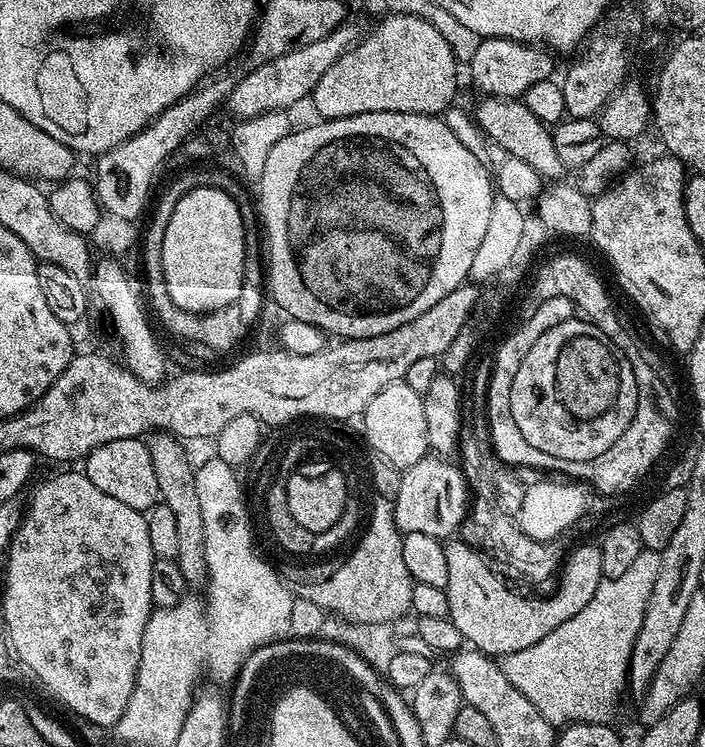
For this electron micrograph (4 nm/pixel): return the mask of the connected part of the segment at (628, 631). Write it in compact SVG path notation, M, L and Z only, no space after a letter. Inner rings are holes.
M642 551L638 559L619 578L601 580L598 590L594 590L594 598L569 618L562 622L558 630L550 630L542 642L534 642L534 646L526 646L526 650L518 650L514 654L503 657L502 667L506 678L534 706L538 714L546 718L553 726L566 724L606 724L613 718L616 707L620 704L620 695L626 692L628 667L632 661L634 642L638 638L638 630L642 630L642 618L646 614L646 602L650 602L650 590L654 590L654 581L658 578L660 553Z

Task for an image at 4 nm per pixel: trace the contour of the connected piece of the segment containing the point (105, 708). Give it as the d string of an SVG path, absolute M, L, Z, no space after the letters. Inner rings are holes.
M83 471L60 472L49 480L44 480L36 489L31 489L32 497L26 502L20 526L11 536L11 544L6 551L6 563L11 567L11 579L2 582L9 585L7 596L8 624L11 624L12 639L16 648L32 668L39 672L44 680L59 693L63 707L69 713L76 713L98 726L111 729L122 718L122 710L126 710L126 702L130 702L130 694L134 690L134 682L138 674L138 662L142 658L142 634L146 634L146 622L154 610L150 594L150 574L154 570L157 555L150 546L150 534L146 530L148 521L145 513L134 510L118 502L118 498L110 498L110 494L102 494L94 482L85 476Z

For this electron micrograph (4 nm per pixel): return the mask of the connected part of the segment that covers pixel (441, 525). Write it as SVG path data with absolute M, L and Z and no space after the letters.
M429 454L403 469L401 486L393 503L397 532L430 534L448 538L464 523L470 511L470 489L459 463L435 454Z

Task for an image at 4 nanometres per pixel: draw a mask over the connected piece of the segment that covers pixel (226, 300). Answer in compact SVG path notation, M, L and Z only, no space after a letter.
M201 187L177 202L162 240L162 270L174 306L187 312L213 312L235 304L245 286L245 259L244 222L230 194Z

